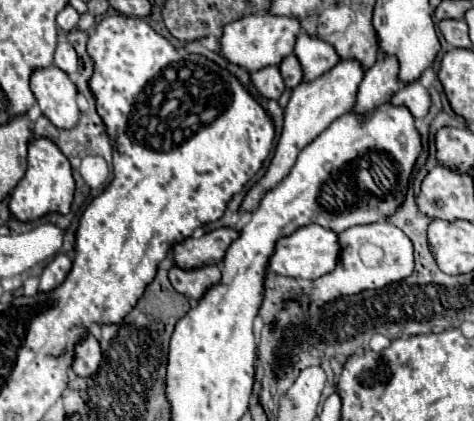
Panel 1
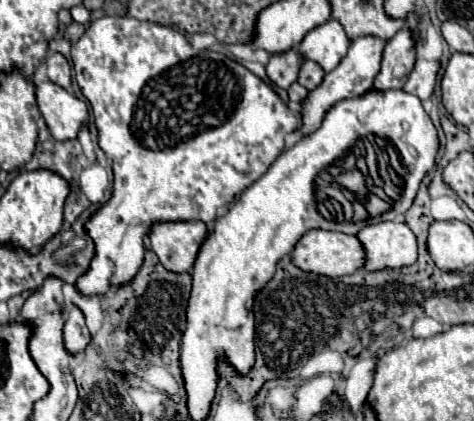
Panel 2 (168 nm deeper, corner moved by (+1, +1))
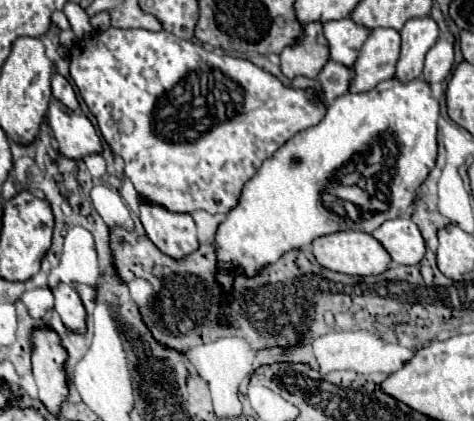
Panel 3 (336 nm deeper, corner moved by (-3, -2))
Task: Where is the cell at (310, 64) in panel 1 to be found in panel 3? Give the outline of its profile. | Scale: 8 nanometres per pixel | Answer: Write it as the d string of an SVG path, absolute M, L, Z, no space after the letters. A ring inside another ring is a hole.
M339 19L325 23L323 35L329 45L329 59L351 67L369 35L369 29L353 23L351 19Z

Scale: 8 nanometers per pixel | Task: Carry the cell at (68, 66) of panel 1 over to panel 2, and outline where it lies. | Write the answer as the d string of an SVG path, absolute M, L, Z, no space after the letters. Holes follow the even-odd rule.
M51 54L51 58L47 60L47 76L57 86L71 90L71 68L61 54Z

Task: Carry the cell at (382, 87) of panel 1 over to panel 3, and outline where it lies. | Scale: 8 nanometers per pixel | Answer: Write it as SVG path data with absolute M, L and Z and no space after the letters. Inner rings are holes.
M431 17L409 19L401 29L401 53L395 67L395 79L409 83L421 77L425 53L437 41L439 29Z

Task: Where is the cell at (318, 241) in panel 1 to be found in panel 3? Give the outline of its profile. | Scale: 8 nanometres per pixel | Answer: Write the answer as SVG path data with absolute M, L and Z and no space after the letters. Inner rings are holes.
M339 231L339 233L317 237L313 241L313 255L325 269L331 269L335 273L345 273L345 275L379 275L387 269L391 261L389 253L381 247L381 243L377 243L373 235L361 231Z

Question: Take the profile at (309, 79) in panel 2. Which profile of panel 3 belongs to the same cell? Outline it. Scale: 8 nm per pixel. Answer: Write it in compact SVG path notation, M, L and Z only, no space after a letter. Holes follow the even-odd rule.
M327 61L327 65L321 69L321 73L317 75L317 85L323 91L327 105L331 105L335 97L347 93L349 75L351 75L349 67L341 67L339 63L333 61Z

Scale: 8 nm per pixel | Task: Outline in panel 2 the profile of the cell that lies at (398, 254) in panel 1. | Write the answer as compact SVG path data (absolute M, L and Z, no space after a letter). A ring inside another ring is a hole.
M379 222L359 234L367 250L367 270L401 268L417 260L417 240L405 222Z

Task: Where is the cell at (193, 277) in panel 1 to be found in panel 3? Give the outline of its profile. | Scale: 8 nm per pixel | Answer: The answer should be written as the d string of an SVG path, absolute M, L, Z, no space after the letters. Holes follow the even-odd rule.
M139 201L139 211L139 219L149 239L161 253L173 257L175 261L181 261L189 253L197 251L197 227L191 215L171 213L145 201Z

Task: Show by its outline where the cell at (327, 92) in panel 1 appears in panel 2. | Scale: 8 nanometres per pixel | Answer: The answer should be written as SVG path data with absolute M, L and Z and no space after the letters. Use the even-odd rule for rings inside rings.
M361 36L357 40L353 40L347 56L339 62L339 66L335 70L331 70L323 84L315 90L309 92L307 100L303 102L303 108L301 108L301 114L303 114L303 126L301 126L301 134L309 134L309 132L315 132L325 116L325 112L339 100L343 98L357 98L365 92L369 92L373 88L373 80L375 76L379 74L381 70L381 56L383 56L383 50L385 50L385 40L377 38L377 36Z

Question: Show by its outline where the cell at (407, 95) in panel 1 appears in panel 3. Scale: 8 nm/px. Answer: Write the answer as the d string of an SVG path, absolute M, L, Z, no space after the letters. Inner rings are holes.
M439 39L425 57L425 69L423 69L423 79L433 85L433 83L443 83L449 71L453 69L453 39Z

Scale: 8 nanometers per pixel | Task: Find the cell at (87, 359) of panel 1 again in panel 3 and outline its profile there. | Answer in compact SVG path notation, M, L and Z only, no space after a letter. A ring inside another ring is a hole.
M57 285L57 289L53 289L55 295L55 311L61 315L63 325L79 335L87 333L87 311L81 303L81 297L77 295L77 291L71 285Z

